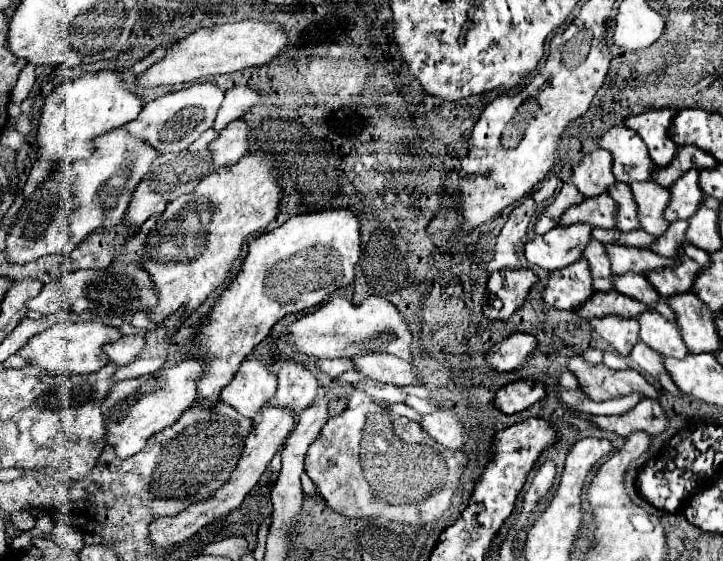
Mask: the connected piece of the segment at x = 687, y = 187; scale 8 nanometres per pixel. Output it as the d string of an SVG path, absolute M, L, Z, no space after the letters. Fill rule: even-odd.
M691 168L687 170L677 182L671 184L671 200L663 212L663 218L667 222L675 220L687 220L695 212L695 206L699 206L699 200L703 200L703 192L699 190L699 170Z

